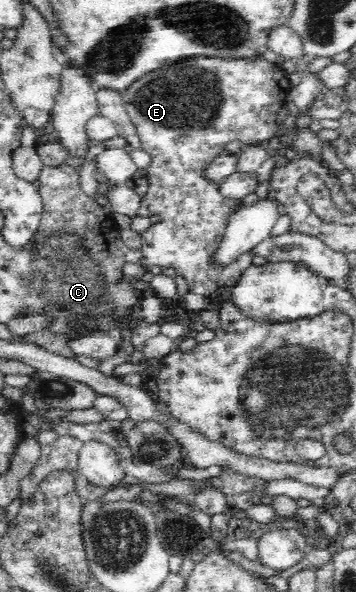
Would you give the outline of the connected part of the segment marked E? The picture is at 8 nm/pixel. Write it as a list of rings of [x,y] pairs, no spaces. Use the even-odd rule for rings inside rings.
[[[201,55],[201,57],[197,56],[197,59],[195,59],[195,65],[189,63],[189,61],[179,60],[179,77],[173,75],[173,69],[171,69],[171,67],[163,67],[163,69],[158,68],[151,71],[151,73],[143,75],[143,77],[139,77],[137,81],[131,83],[131,85],[121,94],[126,111],[137,130],[140,139],[140,148],[143,149],[145,153],[151,155],[151,163],[149,163],[149,167],[140,172],[146,177],[147,181],[149,181],[150,188],[148,188],[147,193],[143,195],[137,213],[137,218],[149,220],[149,225],[147,225],[147,228],[145,228],[145,231],[142,233],[142,243],[140,248],[142,256],[138,261],[139,265],[142,265],[145,268],[145,271],[149,271],[149,269],[155,265],[158,265],[161,268],[173,267],[177,274],[186,279],[189,293],[203,295],[207,298],[208,296],[211,297],[212,295],[215,295],[215,291],[221,289],[221,287],[235,287],[241,275],[243,275],[243,272],[253,265],[252,261],[253,257],[255,257],[255,252],[253,252],[253,250],[245,250],[242,254],[239,254],[236,258],[233,258],[226,264],[221,264],[221,262],[217,264],[215,260],[211,260],[215,259],[215,253],[217,253],[217,249],[221,247],[221,241],[223,241],[223,237],[225,237],[229,217],[231,217],[231,215],[233,215],[243,203],[241,203],[241,199],[231,199],[227,198],[227,196],[223,196],[219,189],[220,183],[211,180],[211,178],[207,178],[207,175],[205,175],[205,169],[207,169],[209,163],[213,162],[218,155],[225,152],[225,145],[227,145],[229,141],[237,140],[242,141],[244,144],[252,144],[255,142],[264,143],[275,136],[281,136],[281,131],[276,122],[276,113],[281,107],[283,107],[286,101],[288,101],[289,91],[292,88],[292,85],[289,83],[289,78],[289,73],[287,73],[280,64],[271,63],[265,60],[263,56],[258,57],[257,59],[247,59],[233,58],[233,56],[229,58],[221,58],[217,56]]]

